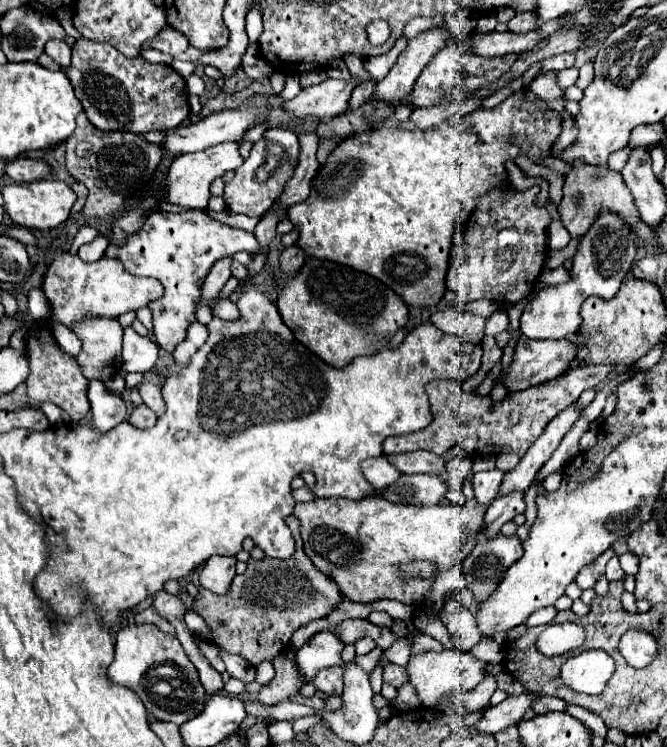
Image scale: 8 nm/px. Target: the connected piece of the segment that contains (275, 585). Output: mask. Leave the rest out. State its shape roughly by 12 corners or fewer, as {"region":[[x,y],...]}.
{"region":[[302,550],[250,558],[194,608],[222,650],[272,662],[342,602]]}

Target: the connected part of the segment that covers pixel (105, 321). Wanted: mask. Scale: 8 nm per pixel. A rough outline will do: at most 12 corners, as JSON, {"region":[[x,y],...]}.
{"region":[[84,318],[76,360],[88,380],[120,374],[117,318]]}

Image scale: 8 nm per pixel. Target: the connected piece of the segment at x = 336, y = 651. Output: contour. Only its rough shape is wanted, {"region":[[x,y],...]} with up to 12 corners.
{"region":[[318,632],[296,652],[296,664],[312,682],[318,670],[342,664],[346,644]]}

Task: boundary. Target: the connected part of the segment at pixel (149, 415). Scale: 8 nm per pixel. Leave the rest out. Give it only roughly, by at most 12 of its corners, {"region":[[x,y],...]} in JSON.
{"region":[[140,404],[128,422],[136,428],[152,428],[156,414]]}

